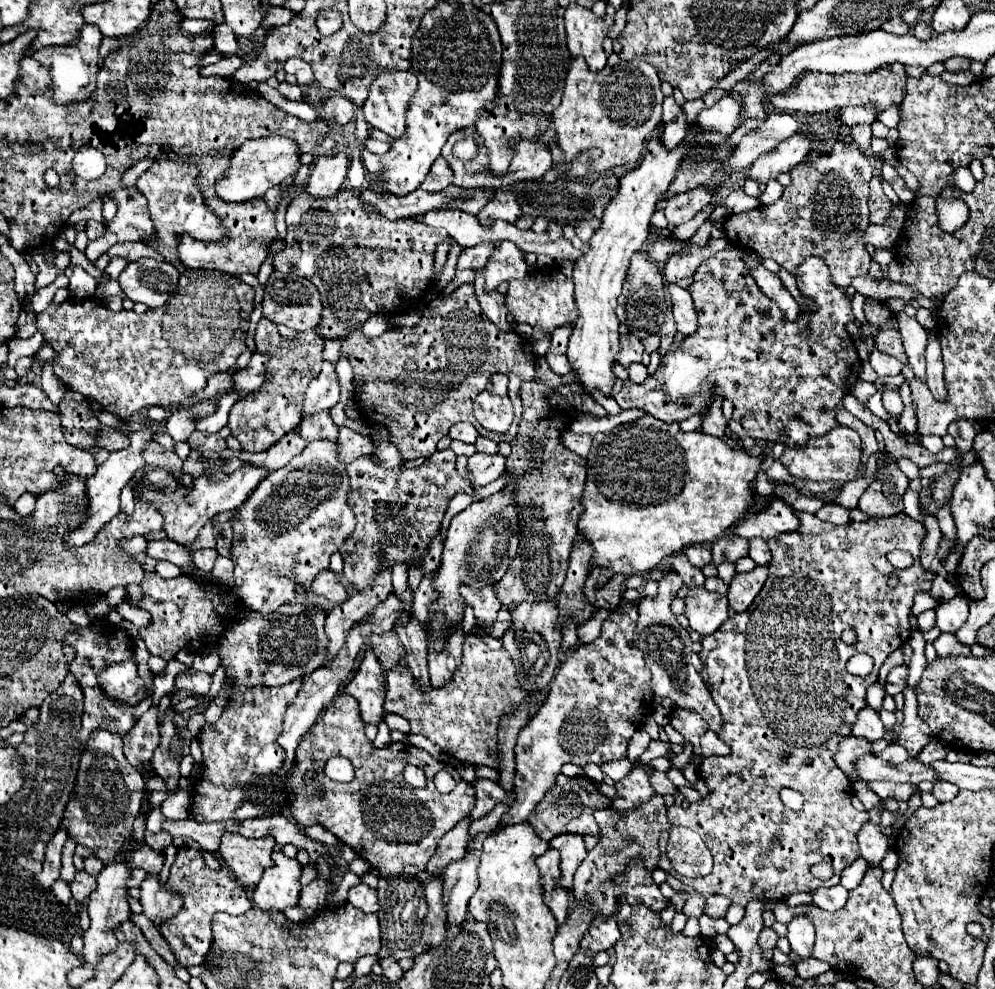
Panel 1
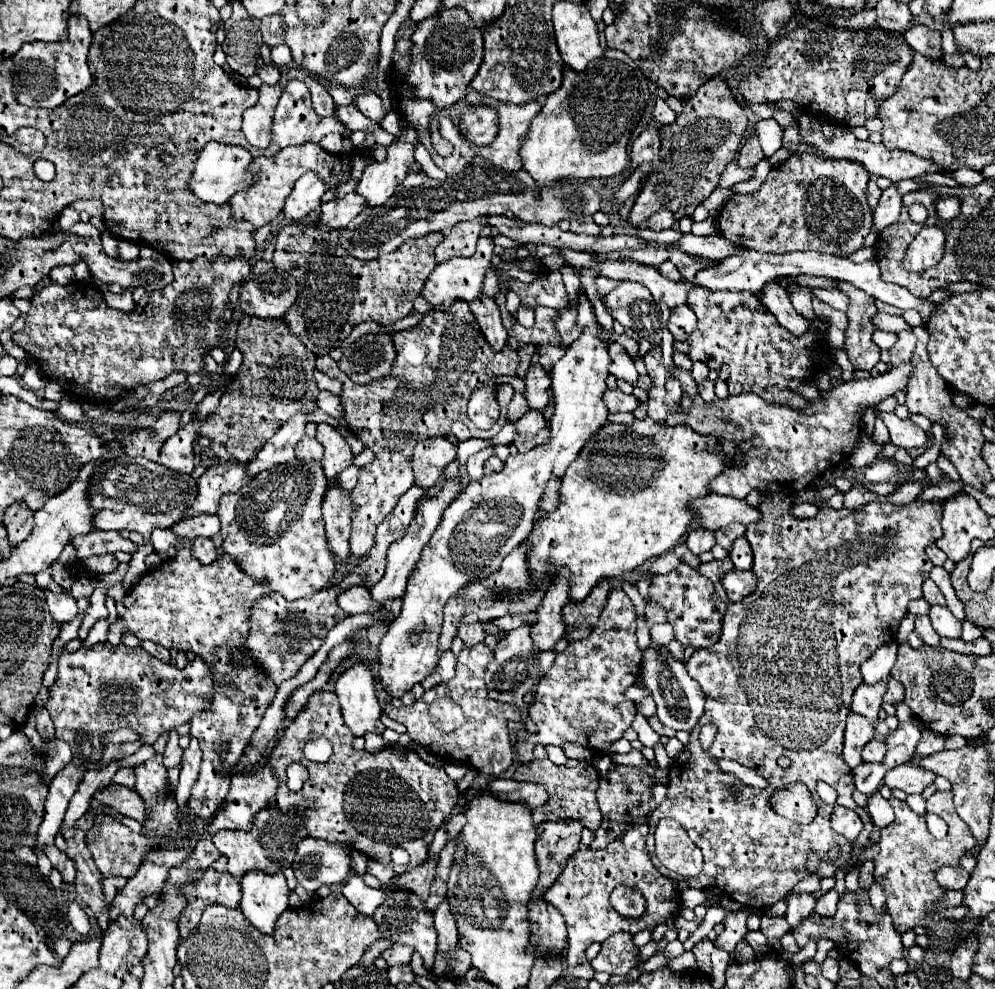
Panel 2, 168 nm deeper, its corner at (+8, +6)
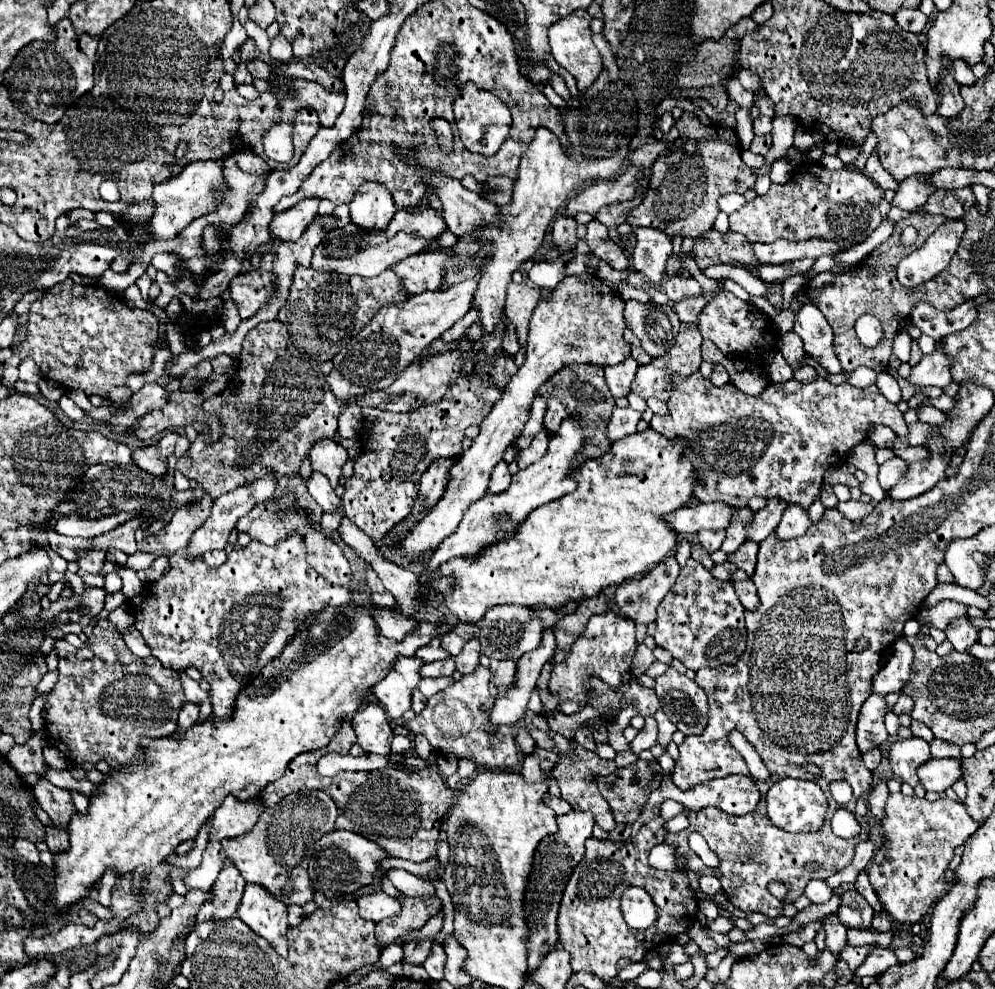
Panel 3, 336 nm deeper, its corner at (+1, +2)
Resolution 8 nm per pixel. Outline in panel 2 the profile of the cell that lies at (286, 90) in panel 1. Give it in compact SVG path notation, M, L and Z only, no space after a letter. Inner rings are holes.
M260 66L258 70L256 70L256 74L258 74L258 78L262 80L262 82L266 82L266 84L276 84L280 78L278 78L278 74L280 74L280 70L278 68L274 68L274 66Z

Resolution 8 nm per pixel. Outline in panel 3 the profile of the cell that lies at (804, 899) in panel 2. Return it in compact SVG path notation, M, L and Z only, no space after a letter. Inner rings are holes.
M809 880L805 888L805 896L811 900L811 904L823 904L833 896L833 892L825 884L825 880Z

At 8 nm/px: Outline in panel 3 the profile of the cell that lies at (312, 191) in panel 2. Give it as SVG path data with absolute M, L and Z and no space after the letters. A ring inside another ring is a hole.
M307 198L297 202L293 208L275 214L269 230L271 230L271 238L277 240L299 240L301 234L305 232L305 228L313 222L313 218L317 216L317 208L319 208L319 198Z

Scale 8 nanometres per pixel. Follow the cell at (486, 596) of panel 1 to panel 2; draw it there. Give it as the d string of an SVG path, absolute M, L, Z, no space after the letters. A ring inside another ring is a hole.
M468 624L468 626L460 626L460 632L458 632L458 636L462 638L462 642L468 646L468 648L472 648L472 646L476 646L478 642L482 642L484 640L484 632L482 632L482 624Z

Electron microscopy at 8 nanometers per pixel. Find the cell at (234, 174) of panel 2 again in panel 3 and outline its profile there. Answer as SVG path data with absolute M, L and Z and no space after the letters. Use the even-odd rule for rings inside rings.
M195 160L183 168L183 172L175 178L169 178L155 186L153 200L155 200L155 214L151 222L143 228L141 224L131 228L131 234L137 242L147 242L153 238L167 240L175 238L183 228L187 228L195 218L211 214L219 208L219 202L227 196L229 186L223 178L223 160Z

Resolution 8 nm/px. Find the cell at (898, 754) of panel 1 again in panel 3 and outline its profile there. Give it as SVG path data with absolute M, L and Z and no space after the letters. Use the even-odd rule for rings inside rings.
M875 748L875 750L871 750L871 752L865 752L861 758L863 758L865 766L867 766L867 768L873 772L873 770L879 766L879 762L881 762L883 754L881 754L881 750L879 750L879 748Z

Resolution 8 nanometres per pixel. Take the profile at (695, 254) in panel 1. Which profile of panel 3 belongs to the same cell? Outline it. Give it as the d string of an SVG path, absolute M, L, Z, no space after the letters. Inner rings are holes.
M675 274L665 280L665 294L669 296L671 302L679 302L687 296L697 296L699 292L701 292L701 286L693 276L683 278L683 276Z

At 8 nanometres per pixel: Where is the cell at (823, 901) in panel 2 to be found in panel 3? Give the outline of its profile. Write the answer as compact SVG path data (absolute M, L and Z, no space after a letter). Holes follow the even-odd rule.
M829 914L823 918L823 928L827 932L827 948L839 958L839 952L847 944L847 926L839 922L837 914Z

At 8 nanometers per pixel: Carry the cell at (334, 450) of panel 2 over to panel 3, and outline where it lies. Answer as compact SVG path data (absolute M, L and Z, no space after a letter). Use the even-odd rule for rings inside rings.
M319 440L315 442L315 446L311 448L311 468L317 470L317 472L323 472L331 486L337 488L339 486L339 478L341 478L341 470L343 470L343 464L349 460L347 456L347 450L337 444L335 440Z

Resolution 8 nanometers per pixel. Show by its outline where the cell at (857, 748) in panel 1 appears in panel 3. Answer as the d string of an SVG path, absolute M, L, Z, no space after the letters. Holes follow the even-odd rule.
M871 694L867 698L867 702L859 714L859 722L857 722L857 746L859 746L861 754L865 754L873 748L879 748L889 738L885 724L883 724L885 714L887 714L885 696Z

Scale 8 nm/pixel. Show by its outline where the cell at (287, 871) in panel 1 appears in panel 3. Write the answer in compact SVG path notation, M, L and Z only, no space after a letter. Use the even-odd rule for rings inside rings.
M247 884L237 918L263 936L277 950L277 954L287 956L287 906L273 894L267 894L261 886Z

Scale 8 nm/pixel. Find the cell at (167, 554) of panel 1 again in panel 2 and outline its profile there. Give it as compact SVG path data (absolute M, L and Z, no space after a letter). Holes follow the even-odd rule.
M90 532L70 538L70 544L76 548L78 562L96 556L96 554L114 554L118 550L134 554L138 550L136 544L132 544L128 538L122 538L120 532Z

